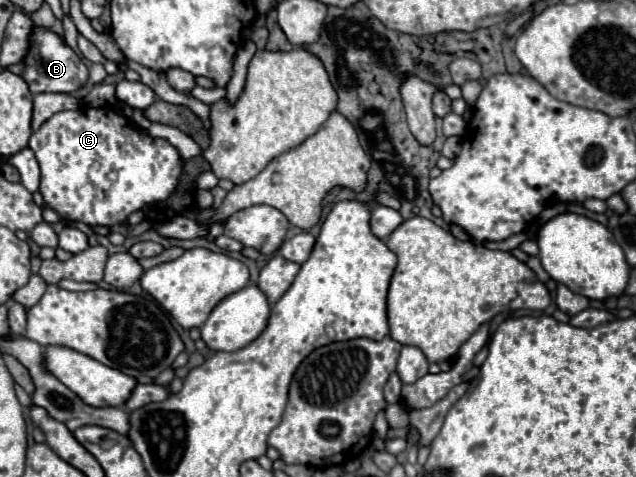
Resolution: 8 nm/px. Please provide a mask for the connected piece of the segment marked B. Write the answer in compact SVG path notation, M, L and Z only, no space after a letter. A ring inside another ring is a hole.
M33 27L29 37L29 49L27 49L27 55L23 57L23 65L25 69L21 77L29 83L33 95L35 93L75 93L89 79L89 71L85 63L63 41L63 37L51 31L49 27Z

